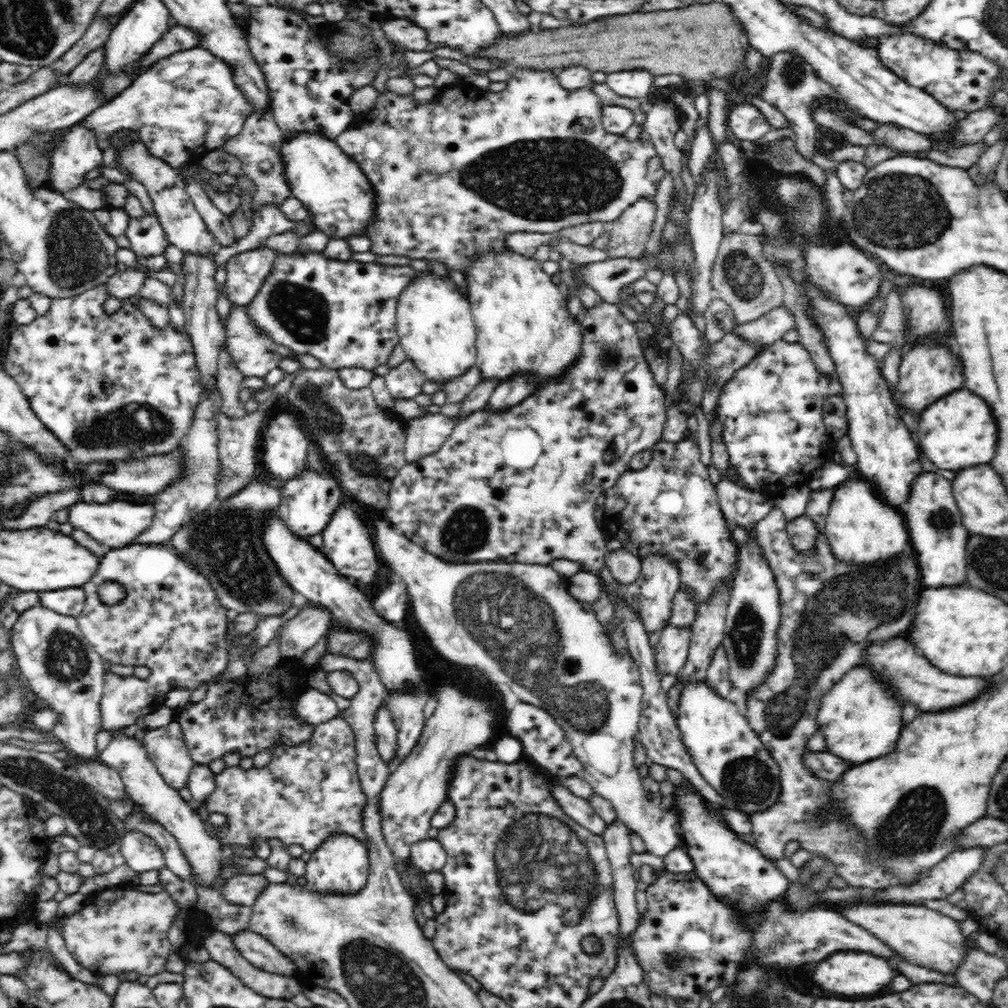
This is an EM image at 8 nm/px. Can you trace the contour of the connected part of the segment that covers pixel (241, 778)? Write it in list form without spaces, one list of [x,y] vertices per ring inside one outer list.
[[[343,714],[326,722],[317,724],[312,732],[310,742],[302,742],[298,746],[280,746],[272,754],[272,760],[264,768],[243,770],[239,766],[228,768],[215,776],[215,789],[204,801],[206,810],[219,812],[227,816],[224,826],[216,826],[216,836],[222,845],[241,845],[253,850],[257,838],[276,837],[286,846],[300,844],[306,852],[314,852],[328,838],[328,834],[352,834],[364,842],[367,848],[366,833],[361,826],[361,812],[365,802],[363,790],[357,772],[357,751],[355,736]]]

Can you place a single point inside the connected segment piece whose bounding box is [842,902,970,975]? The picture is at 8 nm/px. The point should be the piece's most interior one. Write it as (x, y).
(928, 938)

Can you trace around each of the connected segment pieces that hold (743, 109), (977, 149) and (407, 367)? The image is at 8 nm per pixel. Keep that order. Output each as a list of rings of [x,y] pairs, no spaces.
[[[752,103],[734,105],[728,115],[728,130],[736,140],[743,142],[758,141],[770,132],[768,119]]]
[[[981,141],[973,145],[948,150],[947,152],[938,152],[938,150],[932,149],[928,151],[927,159],[932,160],[932,162],[940,166],[955,168],[965,173],[972,168],[974,164],[978,163],[982,152],[984,152],[986,148],[986,144]]]
[[[410,359],[403,360],[397,367],[390,368],[388,374],[383,376],[385,385],[390,394],[396,399],[412,399],[422,394],[422,386],[426,377]]]

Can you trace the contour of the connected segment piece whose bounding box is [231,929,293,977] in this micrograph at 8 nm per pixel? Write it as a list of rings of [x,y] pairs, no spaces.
[[[250,929],[231,935],[234,946],[241,955],[249,960],[256,968],[264,971],[292,976],[291,960],[283,957],[267,938]]]

